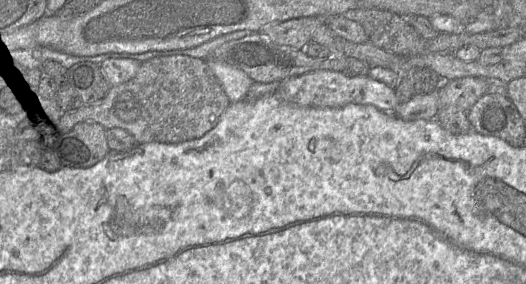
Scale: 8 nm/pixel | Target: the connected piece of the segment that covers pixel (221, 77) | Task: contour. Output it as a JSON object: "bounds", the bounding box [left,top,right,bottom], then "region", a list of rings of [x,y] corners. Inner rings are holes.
{"bounds":[206,59,254,103],"region":[[[208,59],[206,63],[218,79],[230,103],[247,98],[254,81],[243,70],[215,59]]]}

